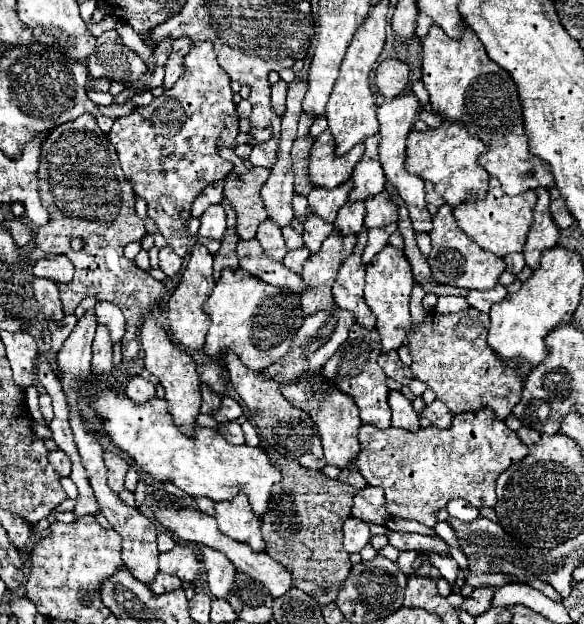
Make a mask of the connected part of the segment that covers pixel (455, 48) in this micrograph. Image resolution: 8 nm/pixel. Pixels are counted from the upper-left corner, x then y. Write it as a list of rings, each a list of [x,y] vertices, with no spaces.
[[[436,24],[430,28],[428,36],[422,38],[422,82],[430,94],[434,114],[442,120],[464,124],[470,134],[486,142],[486,152],[478,156],[478,164],[500,180],[508,196],[554,182],[546,162],[530,154],[522,120],[522,100],[512,76],[488,58],[482,42],[478,42],[478,36],[470,28],[462,26],[460,40],[448,38]]]

